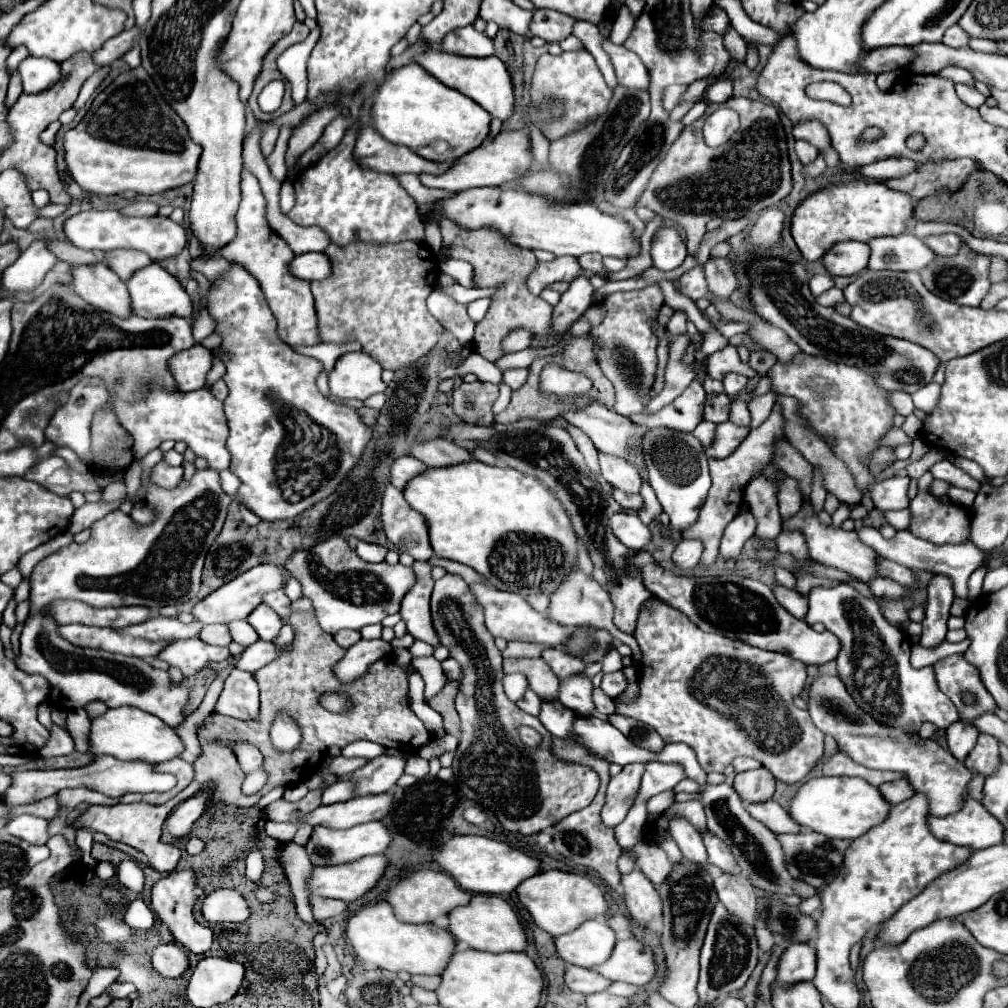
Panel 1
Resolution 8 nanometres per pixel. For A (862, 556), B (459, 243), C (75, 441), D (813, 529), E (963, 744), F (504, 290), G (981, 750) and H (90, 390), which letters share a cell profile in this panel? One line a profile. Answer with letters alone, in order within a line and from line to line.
A D
B F
C H
E
G

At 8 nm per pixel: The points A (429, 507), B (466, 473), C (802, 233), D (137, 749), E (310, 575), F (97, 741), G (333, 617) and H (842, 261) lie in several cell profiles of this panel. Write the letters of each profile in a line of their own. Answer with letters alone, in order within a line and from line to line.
A B
C
D F
E G
H

